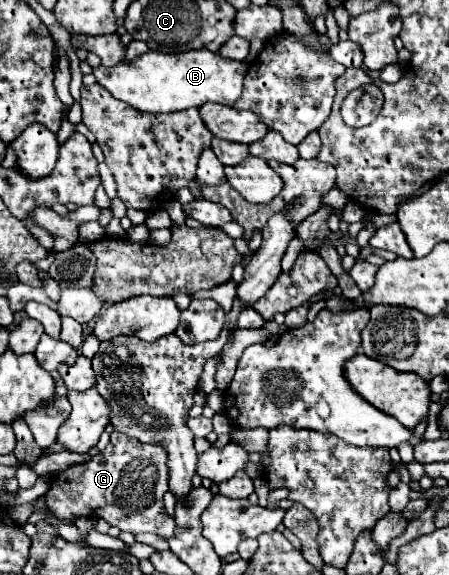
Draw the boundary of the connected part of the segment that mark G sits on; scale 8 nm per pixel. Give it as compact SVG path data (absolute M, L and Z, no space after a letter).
M112 433L110 443L88 463L74 465L52 477L46 493L46 503L60 521L74 523L78 517L106 519L112 527L130 533L156 533L170 539L174 533L174 519L166 513L162 497L168 491L166 453L160 445L144 445L130 441L122 433Z

